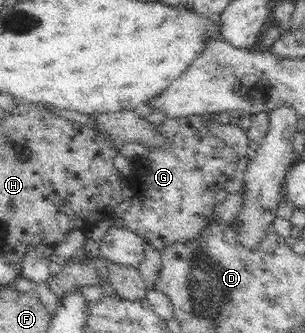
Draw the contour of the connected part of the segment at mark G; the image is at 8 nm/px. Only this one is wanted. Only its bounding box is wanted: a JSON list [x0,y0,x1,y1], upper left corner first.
[122,111,252,252]

